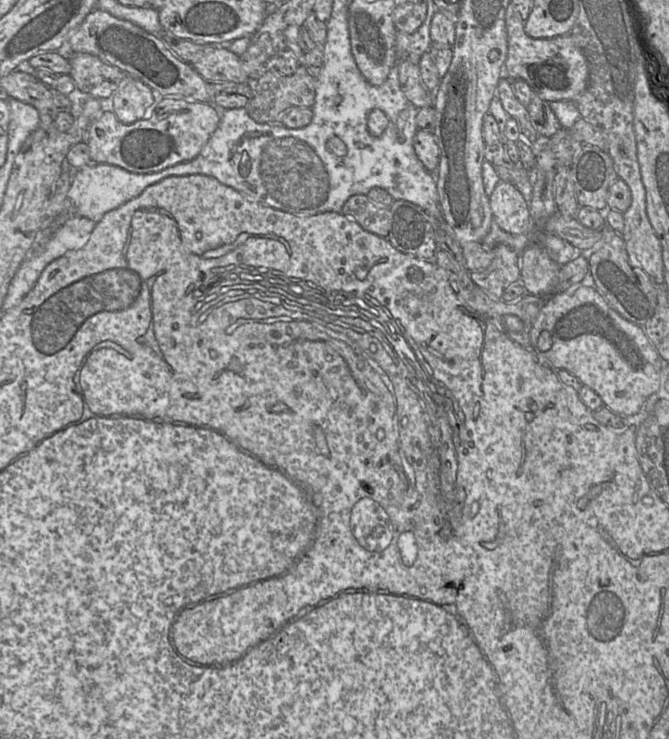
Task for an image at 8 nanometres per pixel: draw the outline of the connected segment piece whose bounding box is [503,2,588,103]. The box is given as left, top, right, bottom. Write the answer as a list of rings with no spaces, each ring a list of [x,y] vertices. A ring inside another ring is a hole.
[[[512,2],[505,12],[508,51],[503,64],[503,77],[509,80],[522,79],[542,100],[555,102],[574,101],[584,92],[588,83],[588,64],[572,36],[551,39],[534,39],[524,31],[524,21],[515,11]]]

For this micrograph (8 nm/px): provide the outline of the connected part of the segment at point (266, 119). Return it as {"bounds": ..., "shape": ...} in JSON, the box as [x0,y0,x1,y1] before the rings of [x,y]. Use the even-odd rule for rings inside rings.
{"bounds":[246,65,315,123],"shape":[[[299,65],[293,75],[282,75],[272,68],[255,81],[251,82],[253,97],[246,106],[249,116],[258,123],[280,123],[282,115],[292,107],[311,108],[315,101],[315,78],[305,66]]]}

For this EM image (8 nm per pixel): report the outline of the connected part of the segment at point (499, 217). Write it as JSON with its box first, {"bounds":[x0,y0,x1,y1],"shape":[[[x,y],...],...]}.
{"bounds":[489,181,533,235],"shape":[[[501,181],[489,203],[493,220],[503,231],[513,235],[533,231],[529,204],[514,184]]]}

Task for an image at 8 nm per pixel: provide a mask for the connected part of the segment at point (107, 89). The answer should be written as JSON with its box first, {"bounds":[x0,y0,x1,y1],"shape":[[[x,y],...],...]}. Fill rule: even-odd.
{"bounds":[69,53,128,99],"shape":[[[70,53],[69,75],[82,92],[97,99],[108,98],[125,81],[128,75],[119,68],[103,62],[89,53]]]}

